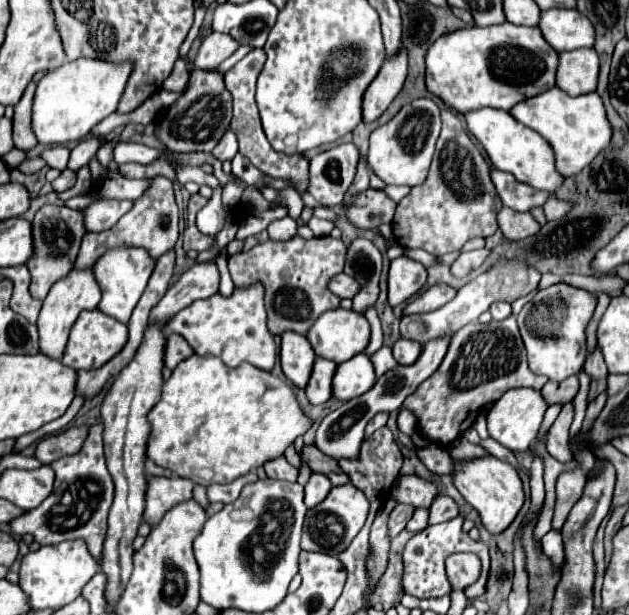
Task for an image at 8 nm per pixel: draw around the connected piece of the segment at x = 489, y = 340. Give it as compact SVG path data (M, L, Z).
M515 315L487 325L475 321L453 335L439 369L405 399L403 407L417 415L421 433L449 447L449 443L459 439L473 425L477 413L485 405L495 403L505 391L513 387L541 389L547 381L547 377L531 373L527 365L525 345L521 341Z

